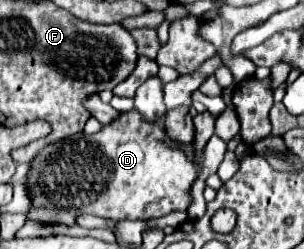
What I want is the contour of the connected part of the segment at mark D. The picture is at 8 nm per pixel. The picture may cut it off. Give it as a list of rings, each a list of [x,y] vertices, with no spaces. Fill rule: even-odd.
[[[131,110],[91,136],[81,132],[49,142],[37,152],[27,172],[27,190],[33,204],[27,220],[73,226],[83,214],[111,220],[147,220],[173,210],[187,210],[189,188],[199,168],[193,166],[191,144],[177,146],[165,136],[163,128],[145,126],[137,110]]]

